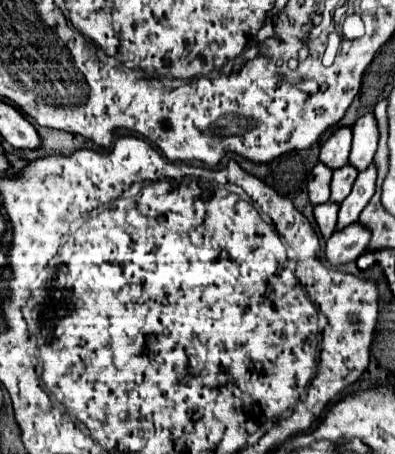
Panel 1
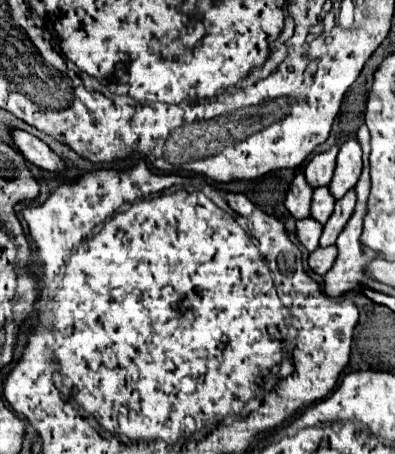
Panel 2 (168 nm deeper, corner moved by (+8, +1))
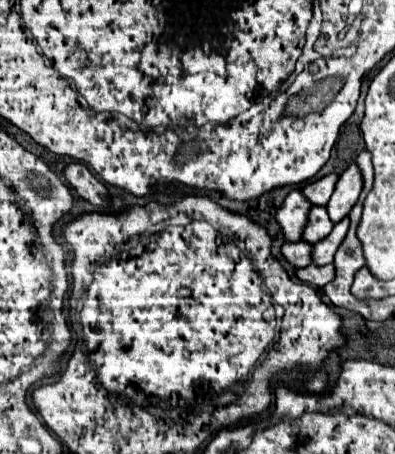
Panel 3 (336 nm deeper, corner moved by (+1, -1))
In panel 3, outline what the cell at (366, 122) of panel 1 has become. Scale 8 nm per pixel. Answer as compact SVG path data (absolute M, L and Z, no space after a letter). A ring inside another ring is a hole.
M353 162L339 176L335 192L327 204L327 212L333 222L339 222L343 216L351 212L351 206L357 202L361 188L363 188L363 176L361 176L359 166Z

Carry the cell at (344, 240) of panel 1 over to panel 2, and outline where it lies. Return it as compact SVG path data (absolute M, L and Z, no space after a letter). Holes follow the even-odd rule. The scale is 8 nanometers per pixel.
M334 246L318 248L318 250L314 250L314 252L308 256L308 266L310 266L312 272L324 276L324 274L332 268L334 260L336 260L336 248L334 248Z

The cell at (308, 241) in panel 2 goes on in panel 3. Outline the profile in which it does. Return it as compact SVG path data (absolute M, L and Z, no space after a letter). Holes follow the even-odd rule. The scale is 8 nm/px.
M305 240L285 242L281 252L295 268L303 268L303 266L309 266L313 262L313 244L305 242Z

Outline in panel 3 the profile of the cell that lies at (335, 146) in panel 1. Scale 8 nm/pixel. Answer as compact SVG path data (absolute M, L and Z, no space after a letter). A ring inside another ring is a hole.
M331 172L331 174L327 174L327 176L323 176L323 178L315 180L315 182L307 182L307 184L303 186L303 194L305 194L313 204L325 206L325 204L329 202L331 194L333 194L333 188L335 188L337 178L339 178L339 176L337 176L335 172Z

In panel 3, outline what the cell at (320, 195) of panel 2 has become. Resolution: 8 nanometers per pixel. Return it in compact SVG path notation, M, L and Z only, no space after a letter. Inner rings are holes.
M313 206L311 212L309 212L309 222L307 222L307 228L303 232L303 240L315 244L319 242L321 238L329 236L329 232L333 230L333 222L327 214L327 208L325 206Z

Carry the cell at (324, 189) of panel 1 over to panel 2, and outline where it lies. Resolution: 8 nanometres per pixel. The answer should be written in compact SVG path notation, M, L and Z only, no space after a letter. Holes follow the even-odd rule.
M302 172L296 174L296 178L292 180L292 184L298 188L298 194L288 192L288 196L286 196L286 200L284 200L284 206L286 206L286 210L290 212L290 216L294 216L296 220L308 218L308 216L310 216L310 200L312 200L312 192L314 192L314 190L306 184Z

